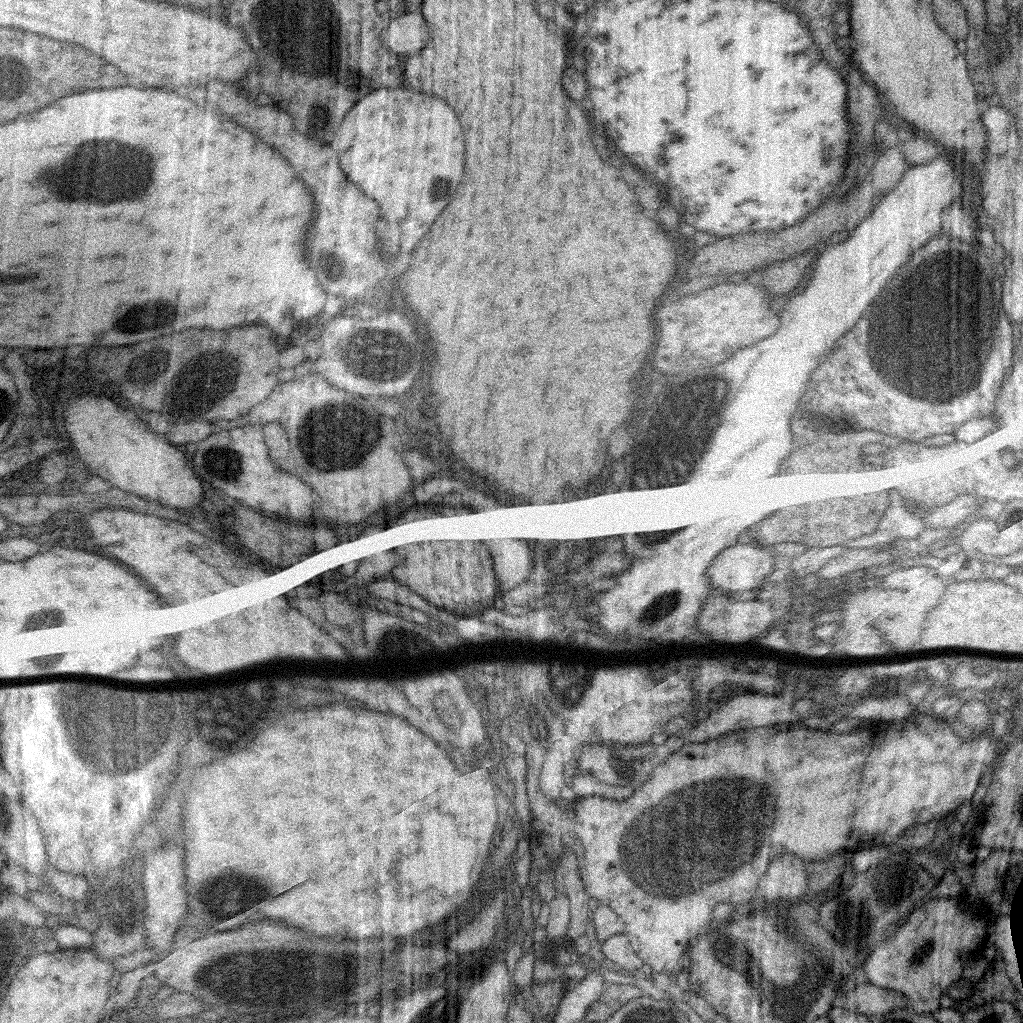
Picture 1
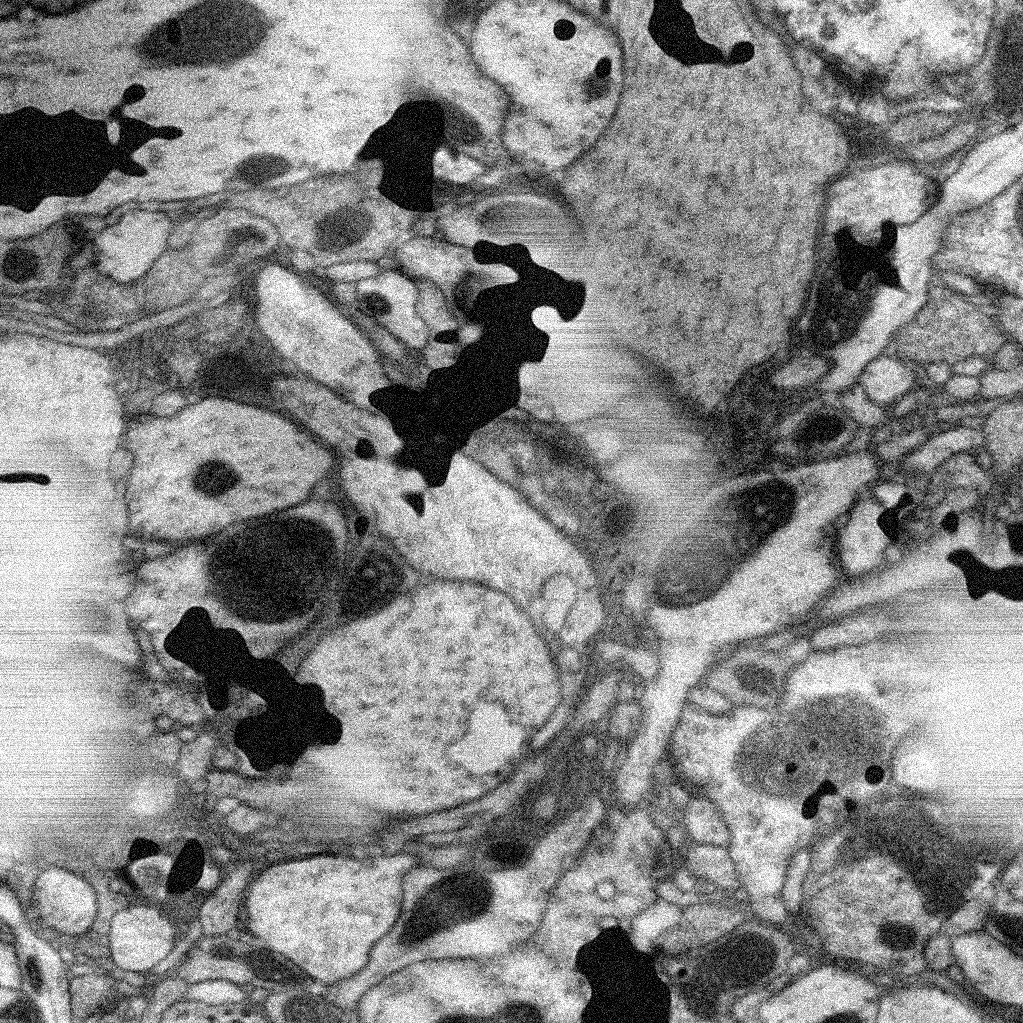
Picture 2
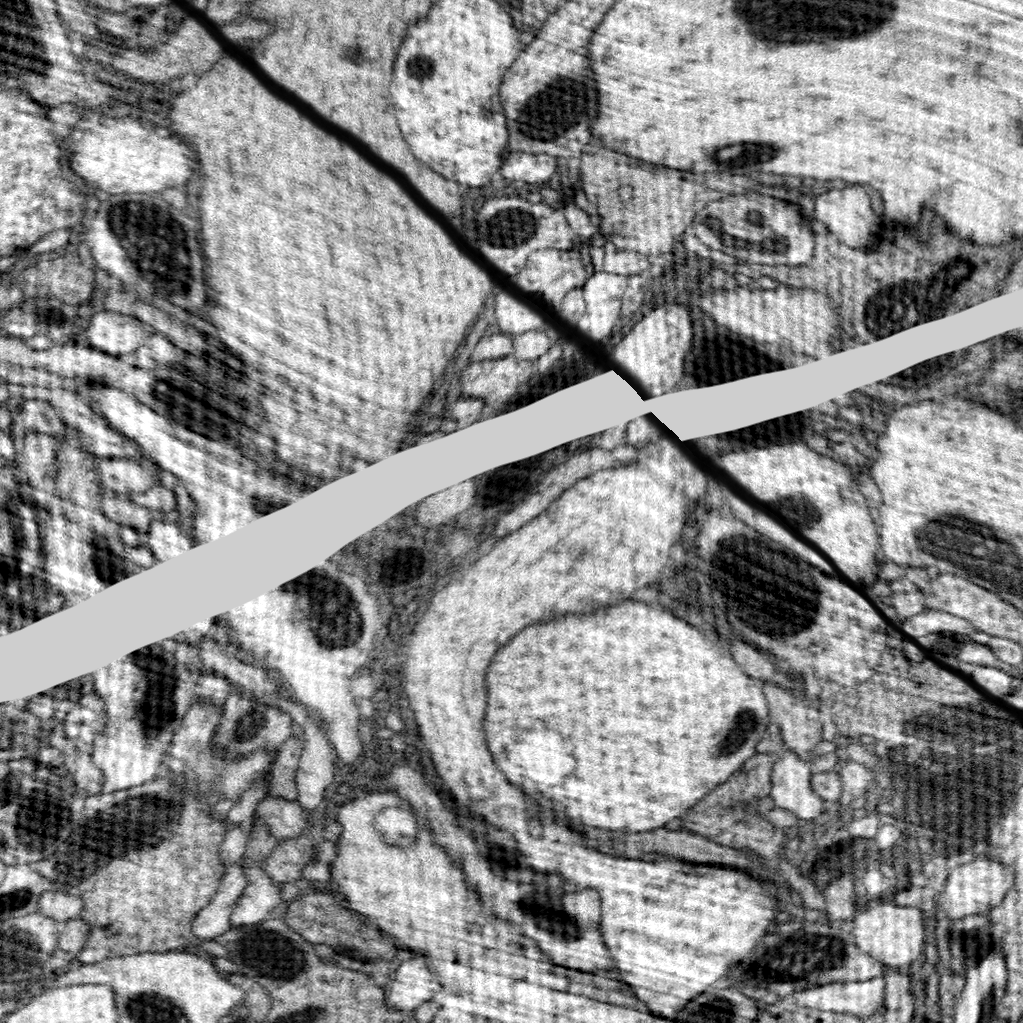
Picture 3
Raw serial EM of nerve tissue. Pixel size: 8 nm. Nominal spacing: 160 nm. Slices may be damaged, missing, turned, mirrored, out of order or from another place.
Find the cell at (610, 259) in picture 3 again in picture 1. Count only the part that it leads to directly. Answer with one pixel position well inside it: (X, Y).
(178, 434)

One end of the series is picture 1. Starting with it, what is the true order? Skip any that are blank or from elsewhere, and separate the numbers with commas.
1, 2, 3

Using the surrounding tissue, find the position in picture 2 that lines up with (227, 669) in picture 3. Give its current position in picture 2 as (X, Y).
(807, 633)

